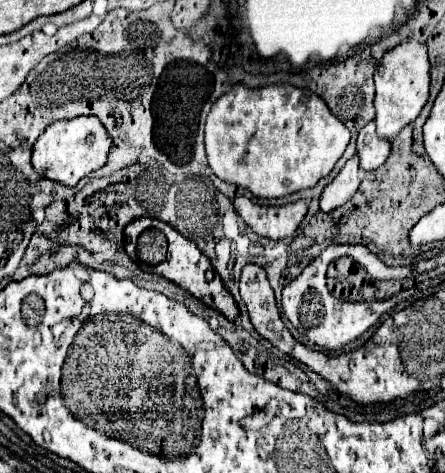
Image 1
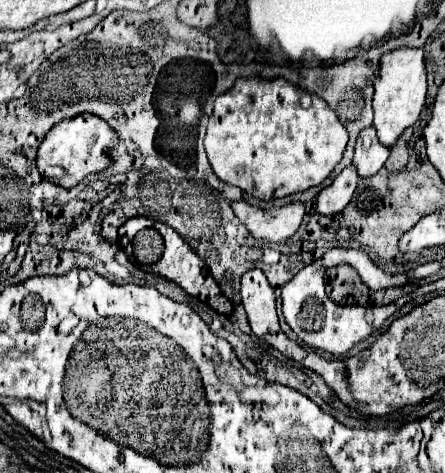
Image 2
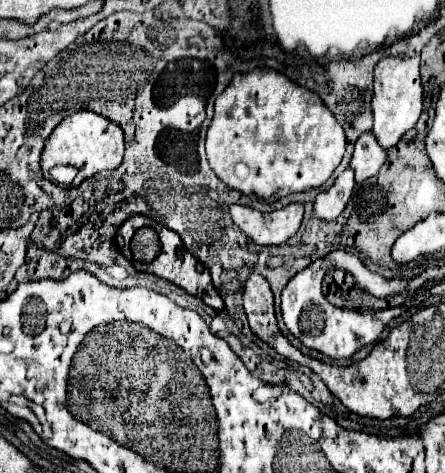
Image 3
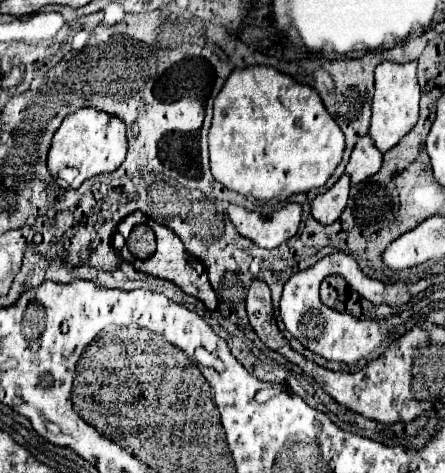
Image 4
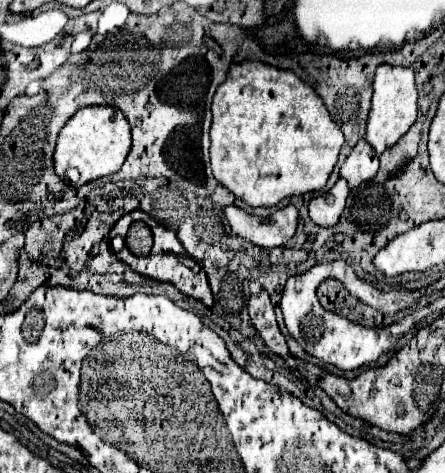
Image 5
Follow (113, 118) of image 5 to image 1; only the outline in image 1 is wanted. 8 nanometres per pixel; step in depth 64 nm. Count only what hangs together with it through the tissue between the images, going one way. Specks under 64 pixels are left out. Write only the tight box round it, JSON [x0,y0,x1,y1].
[32,116,110,186]

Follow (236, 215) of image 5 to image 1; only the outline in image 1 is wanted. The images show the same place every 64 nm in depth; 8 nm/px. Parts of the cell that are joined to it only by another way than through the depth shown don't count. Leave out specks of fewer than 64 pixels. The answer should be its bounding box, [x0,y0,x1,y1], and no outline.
[234,196,308,240]

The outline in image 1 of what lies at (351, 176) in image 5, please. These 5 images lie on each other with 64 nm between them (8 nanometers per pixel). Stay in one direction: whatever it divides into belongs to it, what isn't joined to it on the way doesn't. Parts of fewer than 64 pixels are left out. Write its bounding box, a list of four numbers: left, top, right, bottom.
[356,122,390,170]

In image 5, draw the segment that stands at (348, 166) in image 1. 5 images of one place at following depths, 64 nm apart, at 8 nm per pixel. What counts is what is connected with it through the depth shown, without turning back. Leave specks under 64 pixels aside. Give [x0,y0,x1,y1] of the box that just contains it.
[308,178,348,226]

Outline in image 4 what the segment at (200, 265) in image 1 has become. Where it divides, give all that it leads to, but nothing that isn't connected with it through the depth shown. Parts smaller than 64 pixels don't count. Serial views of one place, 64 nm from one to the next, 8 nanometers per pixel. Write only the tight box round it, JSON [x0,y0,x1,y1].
[132,224,216,308]

